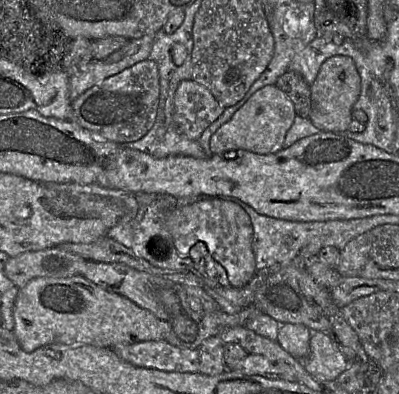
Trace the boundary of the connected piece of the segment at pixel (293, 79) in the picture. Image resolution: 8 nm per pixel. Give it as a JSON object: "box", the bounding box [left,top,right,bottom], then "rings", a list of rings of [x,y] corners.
{"box":[276,71,311,118],"rings":[[[293,71],[282,74],[276,81],[281,89],[293,102],[295,112],[302,118],[309,118],[311,111],[311,86],[303,77]]]}

